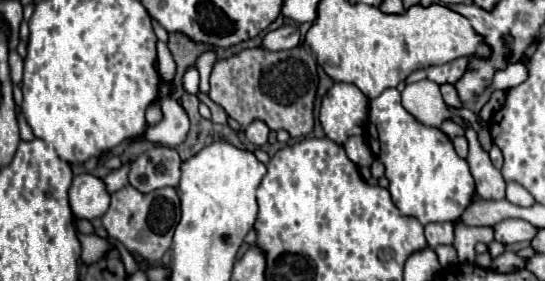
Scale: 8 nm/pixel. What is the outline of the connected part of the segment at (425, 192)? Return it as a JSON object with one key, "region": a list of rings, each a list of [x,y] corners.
{"region":[[[387,88],[371,100],[365,138],[371,152],[385,164],[385,176],[391,182],[389,192],[401,214],[429,224],[455,220],[471,204],[475,182],[469,164],[455,154],[451,140],[439,128],[423,126],[403,108],[397,88]]]}

